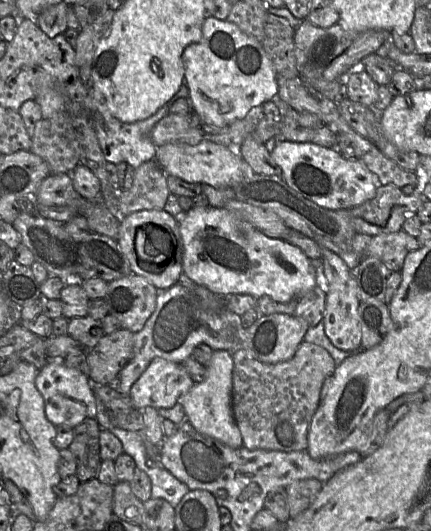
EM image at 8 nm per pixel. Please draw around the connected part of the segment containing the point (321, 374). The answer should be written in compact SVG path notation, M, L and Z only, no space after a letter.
M303 341L290 360L275 364L257 360L244 348L231 353L234 360L232 408L244 447L249 450L263 449L283 452L308 450L309 427L319 406L323 384L334 373L337 366L329 352L317 344Z

